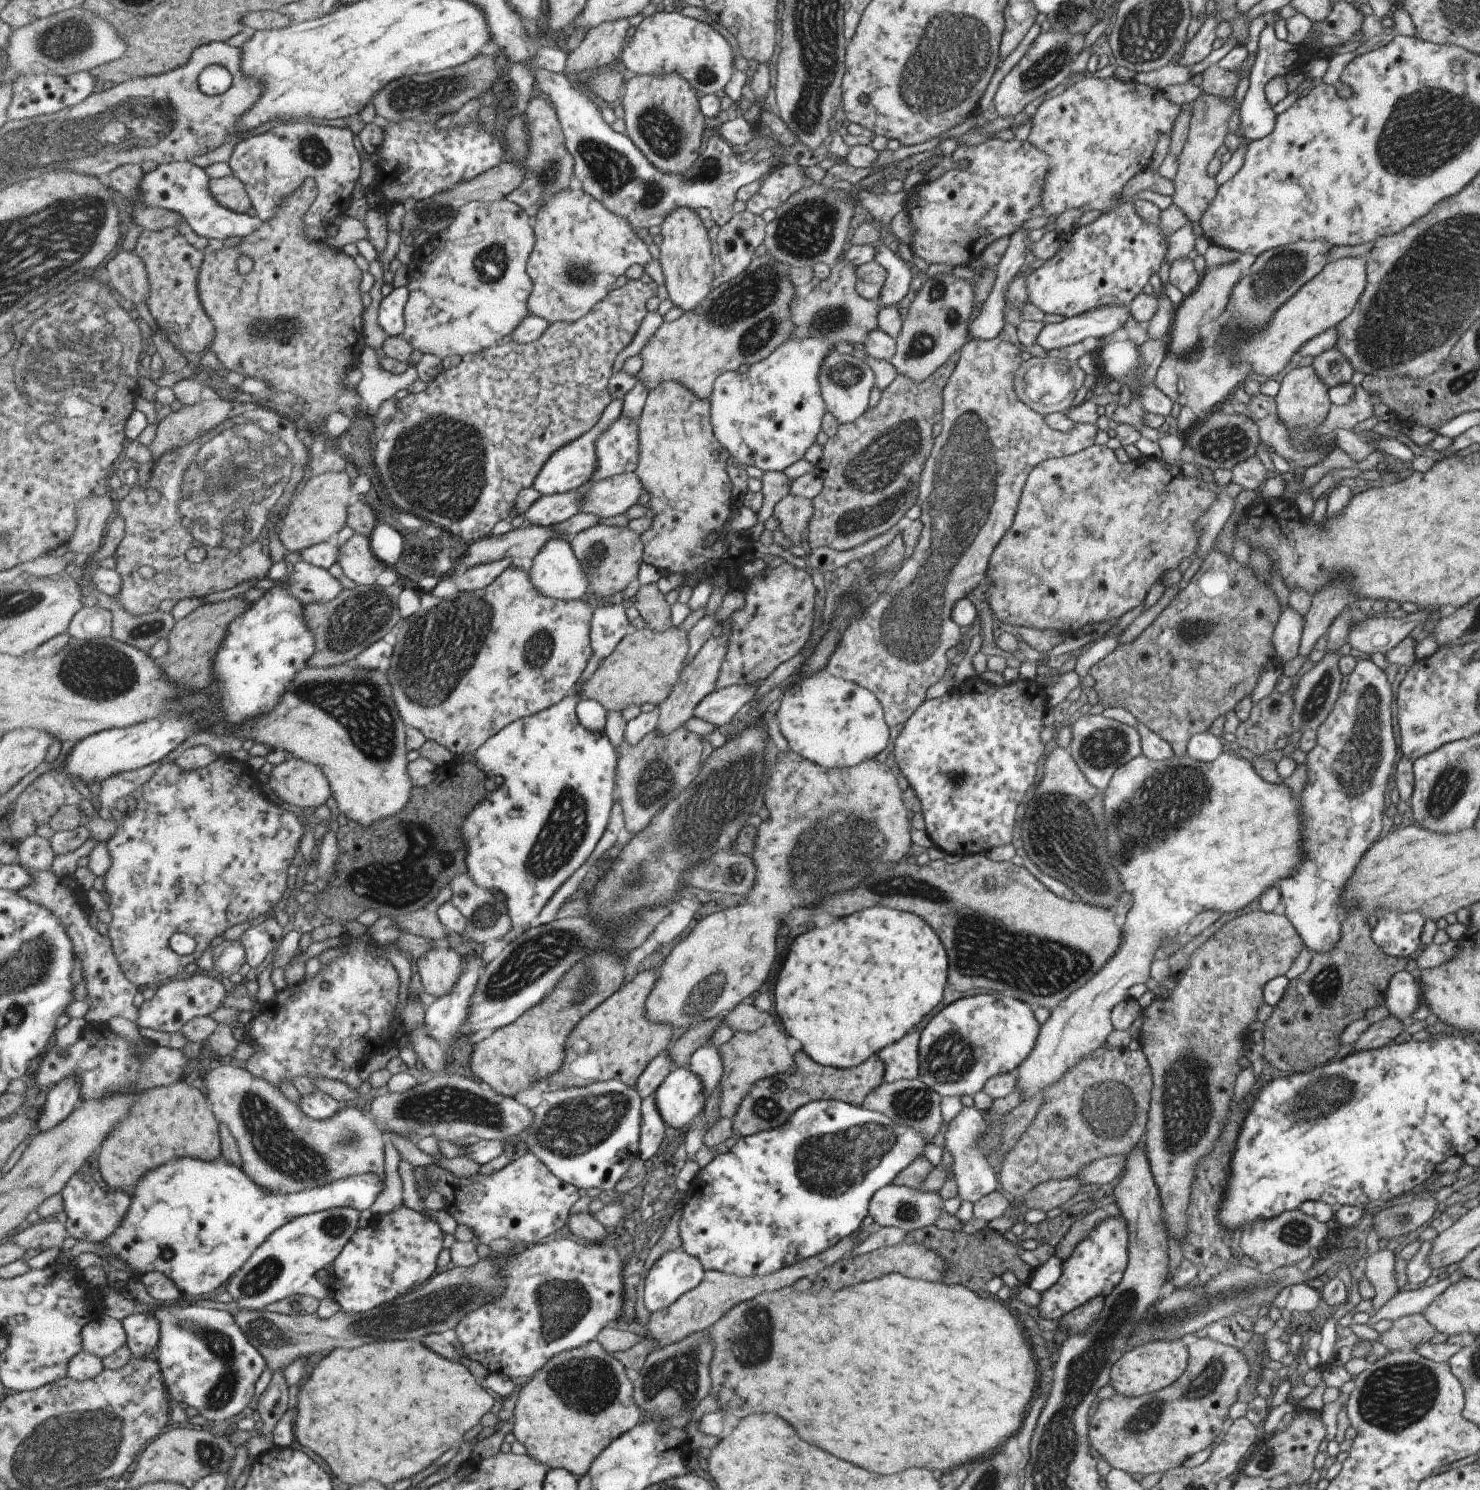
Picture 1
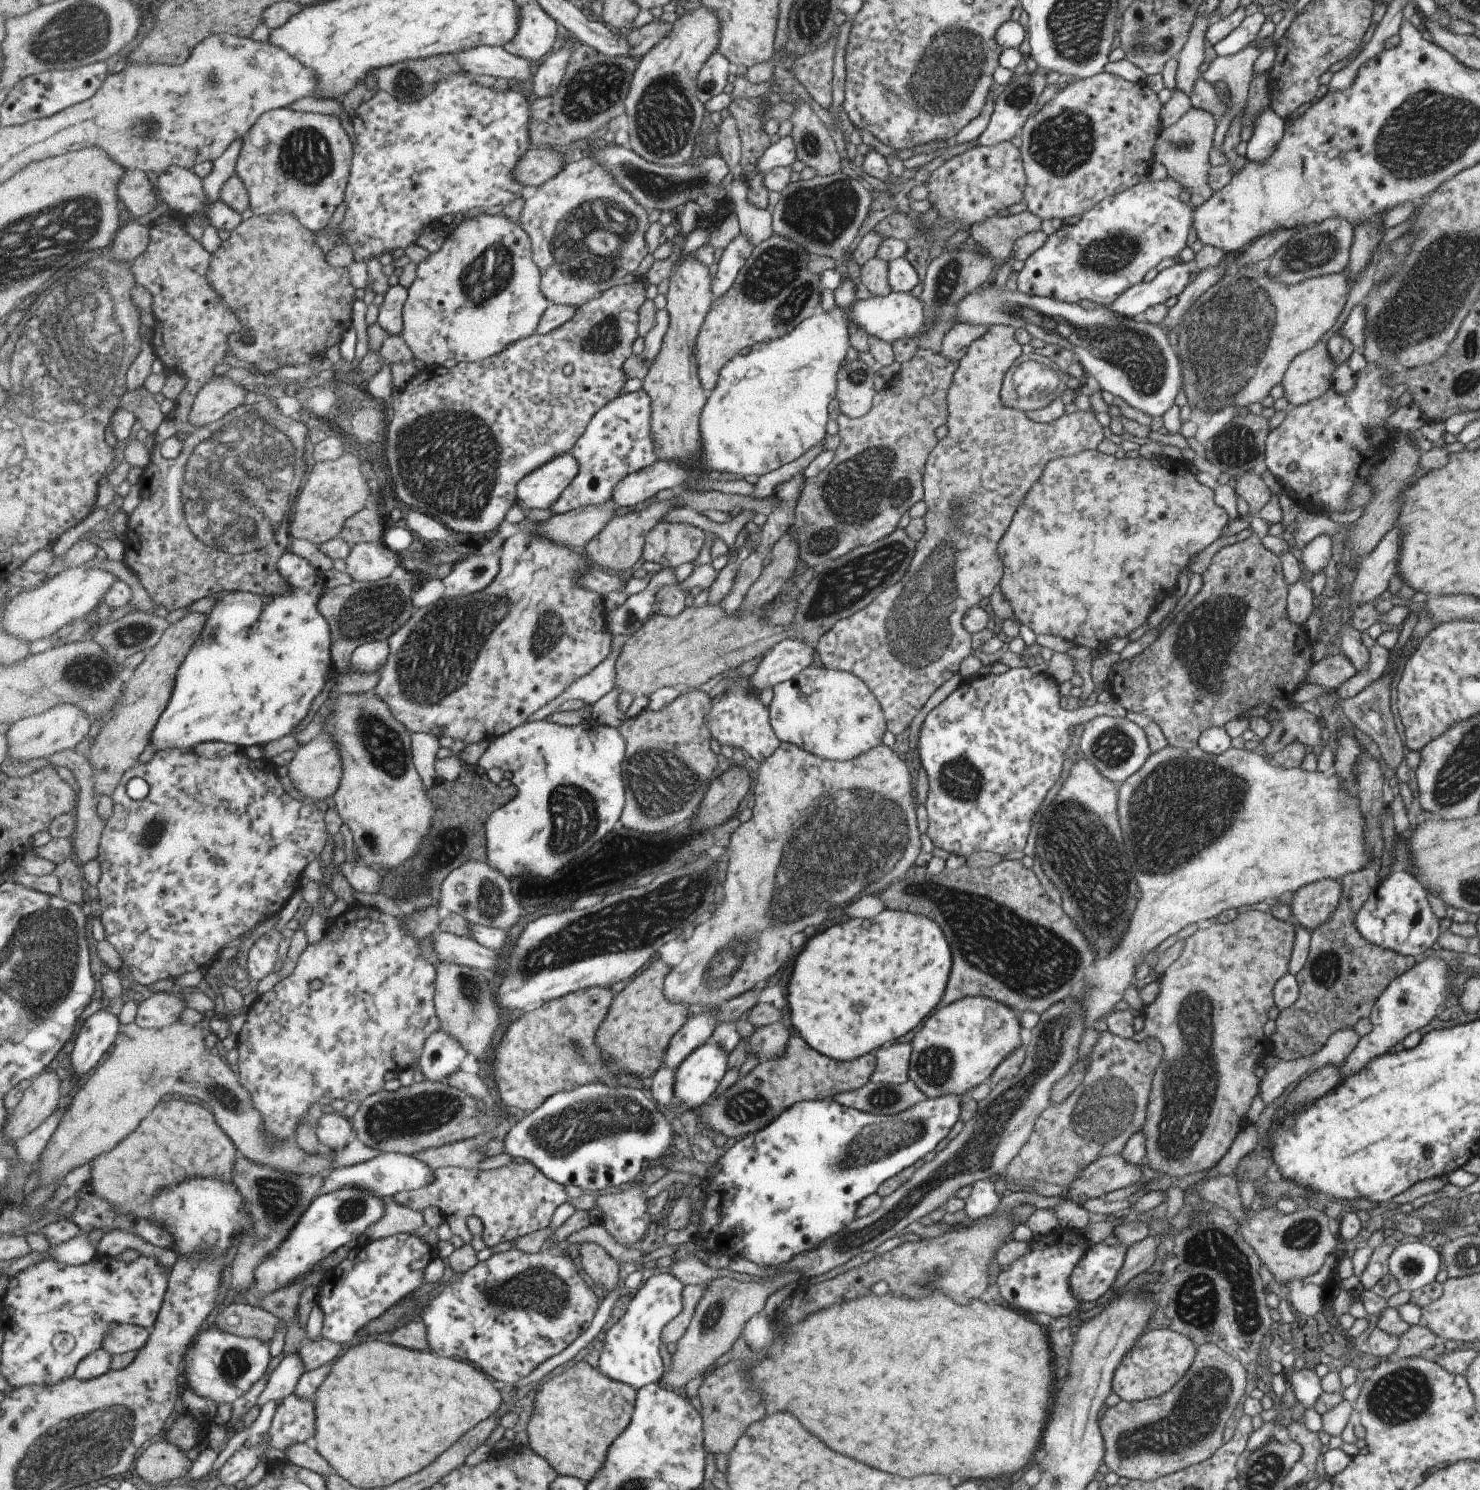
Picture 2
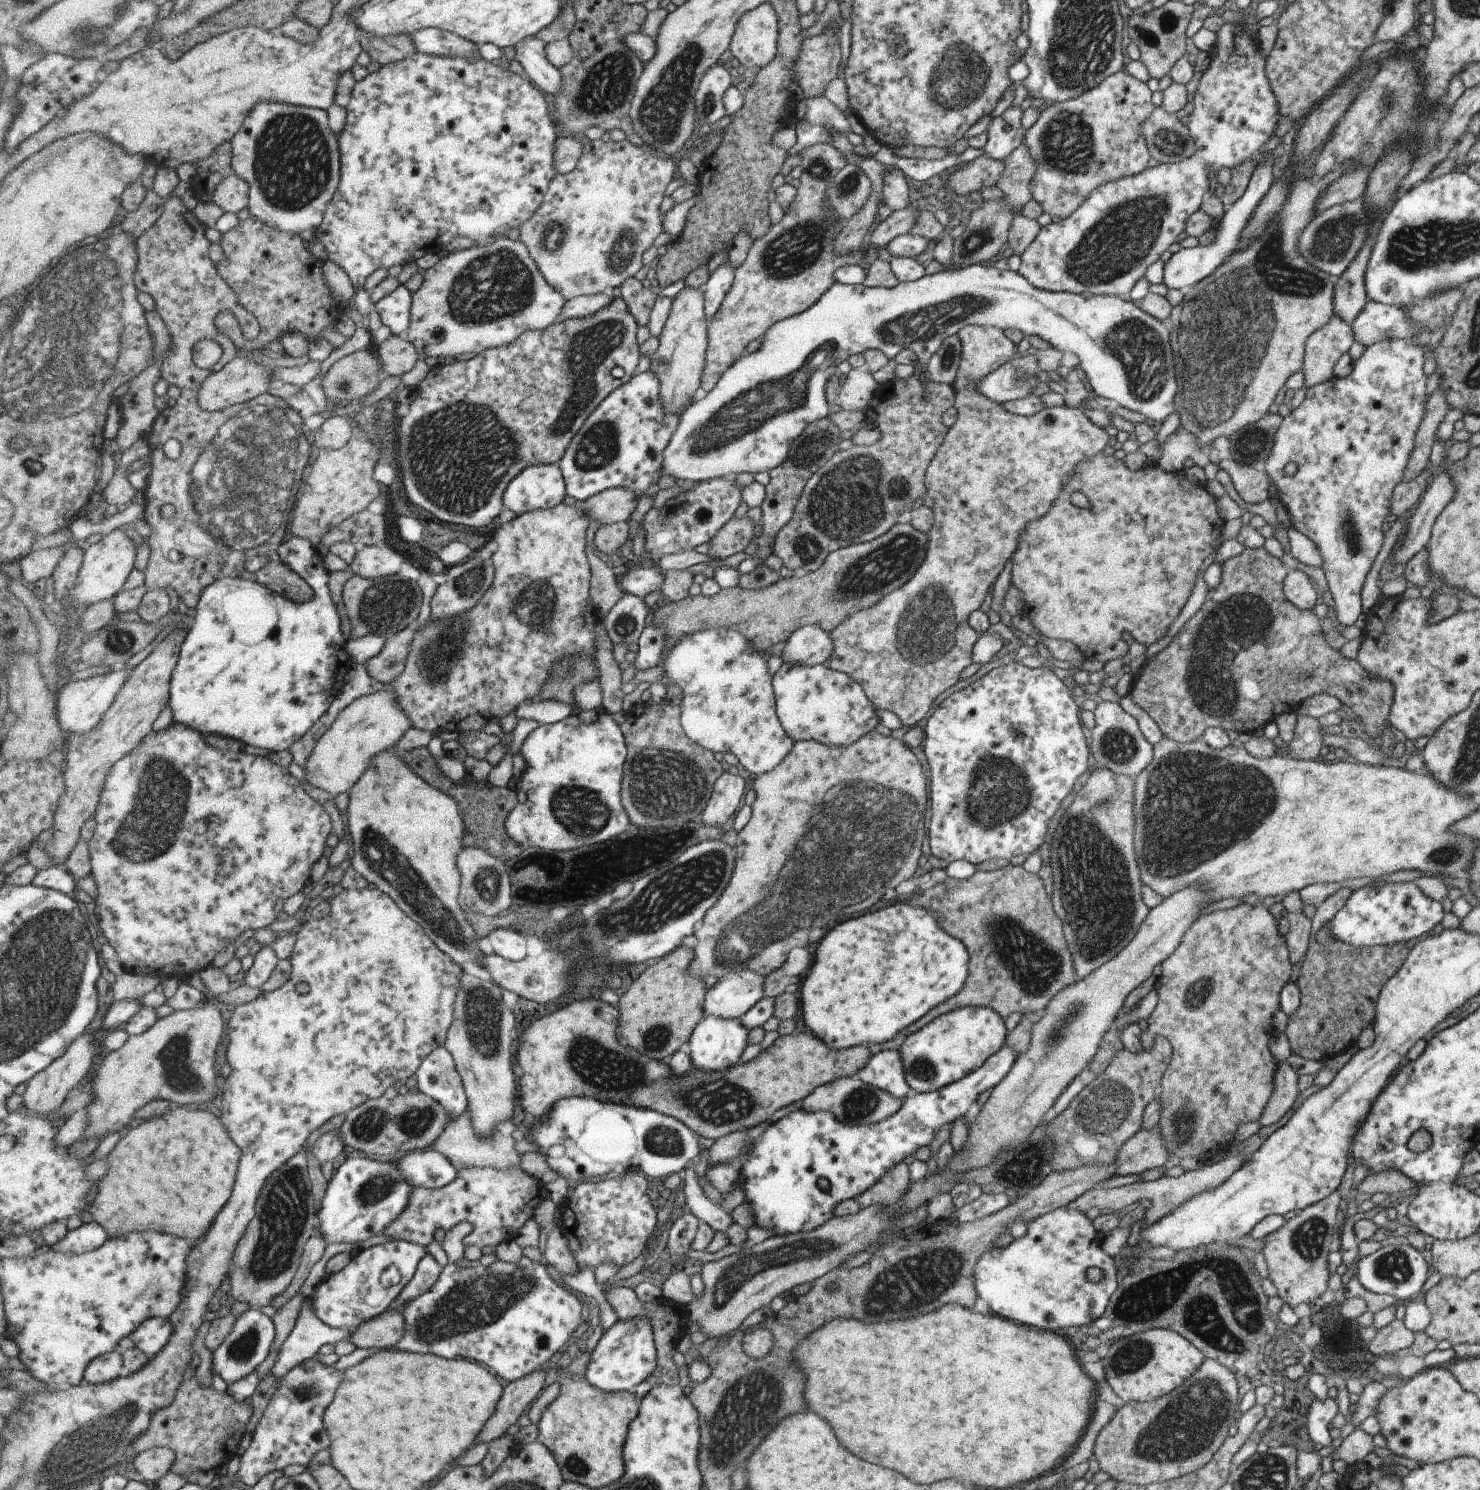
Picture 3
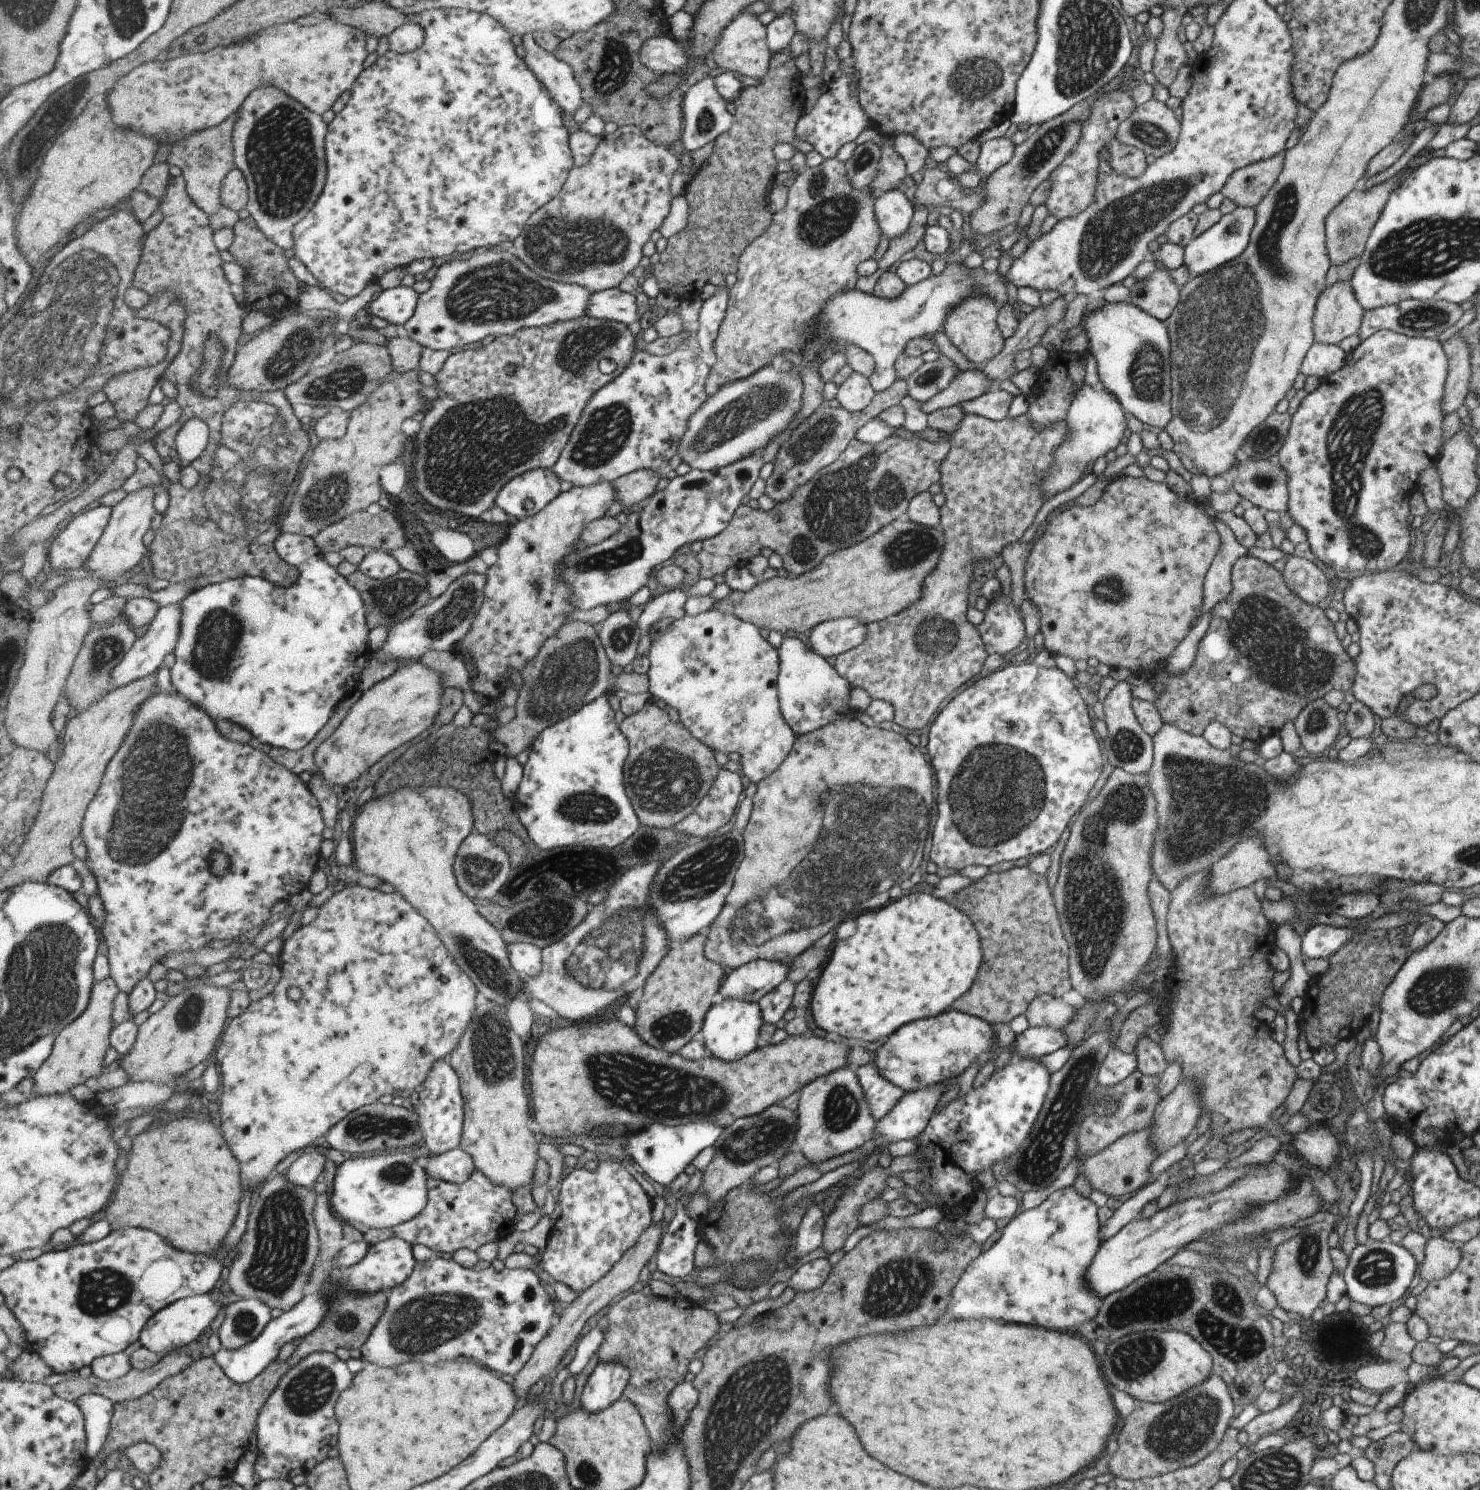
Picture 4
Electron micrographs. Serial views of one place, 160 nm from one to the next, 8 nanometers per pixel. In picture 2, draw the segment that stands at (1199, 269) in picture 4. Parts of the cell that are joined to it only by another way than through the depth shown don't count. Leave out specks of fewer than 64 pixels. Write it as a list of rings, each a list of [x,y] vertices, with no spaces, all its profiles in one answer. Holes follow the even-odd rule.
[[[1270,106],[1263,108],[1253,120],[1253,133],[1246,143],[1245,159],[1251,162],[1267,160],[1283,138],[1284,122],[1273,114]],[[1192,261],[1175,262],[1157,272],[1153,280],[1133,284],[1128,290],[1107,308],[1123,318],[1142,317],[1149,306],[1164,303],[1171,297],[1177,297],[1189,282],[1190,274],[1193,273],[1194,264]]]

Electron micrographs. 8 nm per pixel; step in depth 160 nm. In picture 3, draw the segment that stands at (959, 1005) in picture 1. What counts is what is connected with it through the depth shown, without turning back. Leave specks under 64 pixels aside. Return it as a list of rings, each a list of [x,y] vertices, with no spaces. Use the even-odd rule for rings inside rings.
[[[899,902],[891,904],[881,910],[875,910],[875,912],[869,912],[869,914],[861,914],[861,916],[855,916],[855,918],[849,918],[841,924],[837,924],[833,930],[829,930],[821,942],[817,944],[815,948],[815,956],[813,956],[813,964],[809,968],[809,972],[805,974],[805,978],[800,980],[799,989],[797,994],[801,1002],[801,1020],[805,1023],[807,1028],[812,1032],[812,1036],[815,1039],[821,1040],[823,1046],[827,1048],[833,1048],[833,1050],[840,1050],[851,1046],[857,1046],[857,1044],[874,1044],[882,1043],[886,1040],[891,1040],[897,1032],[905,1030],[909,1024],[913,1024],[917,1018],[921,1018],[927,1010],[931,1010],[933,1006],[937,1006],[941,1000],[947,1000],[951,994],[957,994],[961,984],[965,982],[967,978],[967,972],[969,970],[969,956],[965,954],[965,948],[961,946],[959,940],[955,940],[953,936],[949,936],[945,930],[941,930],[939,922],[937,922],[937,916],[933,914],[931,910],[925,910],[925,908],[918,908],[917,906],[911,906],[911,904]],[[983,1006],[957,1008],[933,1018],[909,1034],[897,1050],[907,1087],[917,1094],[929,1093],[961,1080],[1003,1046],[1006,1034],[1004,1020]]]

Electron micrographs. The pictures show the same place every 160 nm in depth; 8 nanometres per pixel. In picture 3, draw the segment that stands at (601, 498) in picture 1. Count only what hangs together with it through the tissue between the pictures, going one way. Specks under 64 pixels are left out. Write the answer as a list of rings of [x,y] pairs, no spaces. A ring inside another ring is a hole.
[[[969,264],[965,268],[945,268],[941,272],[931,274],[929,276],[923,276],[913,282],[898,282],[895,287],[883,288],[883,287],[865,287],[864,285],[848,286],[847,284],[840,284],[835,282],[810,308],[807,308],[800,314],[792,315],[790,318],[777,321],[773,324],[767,334],[761,339],[760,347],[751,352],[751,354],[744,354],[732,367],[724,372],[717,380],[716,386],[698,402],[694,403],[686,412],[681,416],[680,428],[677,430],[676,435],[673,436],[672,443],[669,444],[664,454],[664,464],[661,474],[663,476],[673,476],[673,478],[683,480],[686,484],[689,482],[698,482],[703,480],[712,480],[715,478],[734,477],[736,474],[741,472],[753,472],[760,473],[769,471],[771,468],[779,468],[781,462],[785,460],[787,452],[789,452],[789,446],[793,442],[793,438],[801,435],[801,432],[805,431],[805,426],[820,420],[821,418],[827,417],[829,412],[829,405],[825,399],[824,386],[829,377],[834,373],[837,373],[836,367],[842,361],[845,361],[849,356],[854,354],[861,354],[867,350],[879,350],[885,354],[885,358],[893,359],[903,349],[909,349],[912,351],[919,362],[928,362],[929,358],[937,351],[940,343],[957,333],[957,330],[961,330],[963,326],[969,326],[969,324],[975,324],[976,326],[990,326],[996,327],[1001,330],[1005,328],[1017,328],[1021,330],[1023,335],[1035,335],[1049,343],[1049,346],[1057,351],[1069,352],[1069,354],[1075,354],[1079,359],[1079,366],[1082,368],[1087,382],[1091,387],[1092,392],[1096,396],[1106,398],[1107,400],[1113,401],[1115,406],[1123,407],[1131,412],[1137,412],[1142,415],[1145,420],[1149,422],[1158,422],[1161,424],[1167,416],[1174,412],[1175,396],[1176,396],[1176,376],[1175,376],[1175,365],[1173,362],[1172,351],[1170,350],[1170,338],[1171,334],[1168,334],[1167,330],[1159,322],[1151,316],[1148,316],[1143,310],[1138,308],[1137,303],[1128,301],[1126,298],[1106,296],[1106,295],[1093,295],[1090,298],[1081,298],[1079,295],[1075,295],[1069,292],[1045,292],[1032,288],[1018,273],[1011,272],[1006,269],[1002,264],[996,266],[981,266],[980,264]]]

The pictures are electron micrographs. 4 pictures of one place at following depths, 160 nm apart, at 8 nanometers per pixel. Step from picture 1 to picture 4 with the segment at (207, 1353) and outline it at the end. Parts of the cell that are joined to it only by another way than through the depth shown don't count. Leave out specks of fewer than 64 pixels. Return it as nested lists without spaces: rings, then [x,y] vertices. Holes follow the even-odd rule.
[[[243,1298],[224,1309],[225,1316],[218,1329],[220,1343],[229,1350],[255,1342],[274,1320],[271,1306],[263,1300]]]

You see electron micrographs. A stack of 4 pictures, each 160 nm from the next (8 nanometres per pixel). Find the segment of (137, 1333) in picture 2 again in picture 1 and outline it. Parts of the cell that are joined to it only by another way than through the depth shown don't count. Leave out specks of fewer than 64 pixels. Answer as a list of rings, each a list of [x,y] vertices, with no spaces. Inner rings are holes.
[[[103,1313],[97,1320],[83,1326],[81,1338],[83,1338],[84,1352],[95,1354],[103,1359],[115,1354],[116,1350],[130,1342],[122,1321]]]

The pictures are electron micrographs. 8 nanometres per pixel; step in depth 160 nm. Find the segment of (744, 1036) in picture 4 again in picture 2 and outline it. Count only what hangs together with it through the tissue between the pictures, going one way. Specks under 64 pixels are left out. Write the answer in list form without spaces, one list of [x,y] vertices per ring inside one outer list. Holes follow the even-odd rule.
[[[713,1040],[697,1046],[693,1054],[689,1054],[675,1076],[676,1105],[683,1104],[687,1111],[703,1106],[717,1088],[719,1080],[725,1074],[727,1052],[723,1052]]]

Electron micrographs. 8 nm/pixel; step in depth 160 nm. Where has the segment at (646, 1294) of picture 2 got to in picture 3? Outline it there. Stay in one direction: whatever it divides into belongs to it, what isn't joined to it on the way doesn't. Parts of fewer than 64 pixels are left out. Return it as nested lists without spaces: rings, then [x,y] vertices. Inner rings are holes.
[[[650,1318],[618,1319],[597,1342],[585,1375],[591,1384],[607,1392],[634,1391],[648,1380],[658,1366],[658,1348]]]

